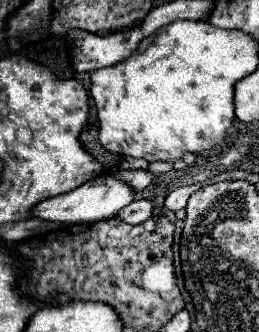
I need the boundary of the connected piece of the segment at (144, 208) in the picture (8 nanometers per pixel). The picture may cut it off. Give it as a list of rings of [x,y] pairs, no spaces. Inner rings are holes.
[[[134,200],[116,214],[116,218],[126,224],[140,224],[150,216],[152,216],[152,204],[148,200]]]

